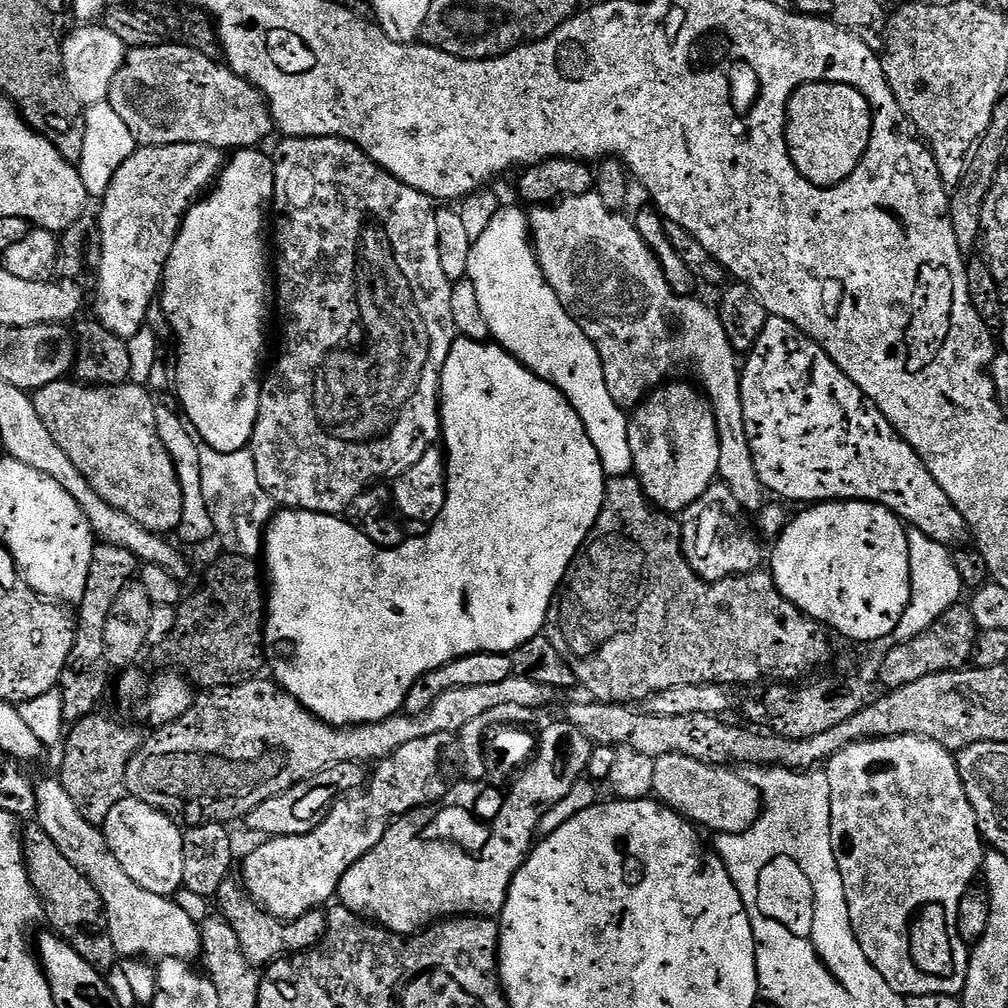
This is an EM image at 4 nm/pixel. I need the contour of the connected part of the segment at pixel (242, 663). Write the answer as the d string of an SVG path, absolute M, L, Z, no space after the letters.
M224 554L221 557L221 560L216 560L209 566L204 581L196 588L196 593L193 596L185 595L179 603L174 630L167 642L167 647L172 648L172 656L181 664L179 667L186 673L187 679L200 690L233 688L257 679L263 673L260 671L265 671L266 668L266 580L262 575L261 565L259 568L257 561L250 556Z

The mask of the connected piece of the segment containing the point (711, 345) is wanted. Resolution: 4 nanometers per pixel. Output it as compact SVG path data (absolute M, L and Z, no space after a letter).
M595 191L587 192L585 196L565 196L563 200L555 204L533 207L530 212L530 239L532 247L536 249L536 260L540 264L540 269L546 278L546 282L550 282L550 286L554 290L554 294L558 294L562 306L574 317L578 322L578 326L586 334L586 338L590 338L590 342L598 350L600 361L602 362L602 370L606 374L606 390L610 390L610 398L614 398L614 402L618 402L620 408L632 410L644 397L649 396L655 388L660 387L665 381L676 382L681 378L691 378L697 385L702 386L704 395L708 397L712 404L712 409L716 415L716 425L720 431L721 465L736 464L736 472L725 471L722 476L722 482L728 487L730 494L734 494L734 499L738 501L738 506L742 506L745 512L749 514L759 513L766 503L766 489L763 482L758 478L758 470L754 466L750 442L746 438L746 426L744 425L744 415L742 414L742 394L740 393L742 368L738 363L738 354L730 346L730 338L726 338L726 330L722 330L719 311L715 307L707 308L702 301L696 300L697 298L692 296L676 296L674 290L670 290L670 282L666 282L666 274L662 270L658 258L650 250L650 246L646 246L642 234L638 234L635 223L629 217L627 220L624 214L620 212L610 211L606 204L602 202L602 198L596 196Z

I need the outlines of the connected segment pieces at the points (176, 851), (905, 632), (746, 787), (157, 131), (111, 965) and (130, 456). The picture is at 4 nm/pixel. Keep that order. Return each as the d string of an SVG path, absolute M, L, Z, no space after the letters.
M125 795L123 800L106 814L102 831L110 854L118 858L122 870L142 886L142 890L150 890L150 894L158 894L169 898L184 888L184 832L181 825L154 806L142 802L138 798Z
M908 528L908 545L910 546L910 602L906 606L906 614L902 614L902 622L892 631L891 639L897 644L906 642L918 634L922 634L946 610L953 608L961 599L962 585L958 570L952 561L952 552L945 545L934 542L917 528Z
M682 754L655 757L652 791L659 803L672 808L685 821L701 829L713 828L713 833L737 836L746 831L760 816L762 801L759 792L748 784L739 771L728 766L703 764Z
M165 42L127 53L110 84L106 101L126 122L137 145L145 148L201 144L221 150L263 145L274 125L264 95L234 74L227 63L212 59L183 42Z
M25 824L28 825L22 828L24 869L28 871L32 888L43 901L43 919L49 920L52 923L51 931L78 950L78 954L82 954L90 966L94 966L101 974L111 973L117 967L118 957L108 933L108 919L104 916L104 903L98 890L94 890L82 870L78 870L78 866L74 866L74 862L70 862L62 850L58 850L54 838L50 838L40 824Z
M65 378L58 382L50 382L50 386L37 388L32 396L32 405L34 410L38 410L38 418L42 418L42 426L46 426L46 430L50 430L50 438L54 438L54 442L58 442L58 446L62 446L66 458L70 458L70 462L74 462L74 466L78 466L78 474L82 474L82 478L86 478L86 482L90 482L94 494L98 494L98 498L102 498L102 502L110 502L110 506L114 506L114 510L122 510L122 514L126 514L126 518L134 518L134 522L138 522L138 526L146 526L146 530L161 534L172 534L179 529L182 522L182 486L178 482L174 462L158 434L158 418L156 417L158 404L157 401L154 402L152 399L154 399L153 393L143 384L129 382L127 384L116 384L113 388L106 388L89 386L77 382L75 379Z

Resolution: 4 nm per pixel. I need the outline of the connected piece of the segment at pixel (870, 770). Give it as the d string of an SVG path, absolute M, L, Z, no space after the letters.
M891 736L885 740L863 740L846 746L827 761L826 771L830 782L830 826L834 858L842 874L842 886L846 890L850 926L854 930L854 938L858 938L858 946L862 946L862 954L866 954L874 970L878 970L878 974L886 978L890 990L894 990L900 996L960 996L966 986L970 948L958 934L958 902L962 902L962 894L966 894L966 890L973 887L975 880L972 879L975 876L977 879L981 871L986 845L978 830L976 811L970 806L970 798L966 798L966 790L962 786L962 778L956 765L956 756L949 749L938 746L938 742L933 740L923 740L920 736Z

